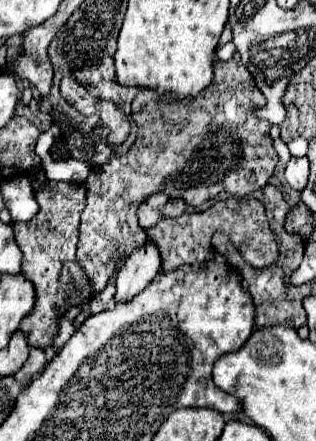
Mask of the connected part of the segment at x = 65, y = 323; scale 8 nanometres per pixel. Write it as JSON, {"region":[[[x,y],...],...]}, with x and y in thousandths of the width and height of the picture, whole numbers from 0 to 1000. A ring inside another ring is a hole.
{"region":[[[222,701],[215,710],[203,710],[196,719],[190,719],[190,755],[177,760],[177,769],[171,769],[171,796],[184,796],[196,782],[203,782],[203,773],[215,773],[222,764],[228,764],[228,755],[241,751],[241,741],[228,737],[228,728],[234,728],[234,719],[253,710],[253,701]]]}

